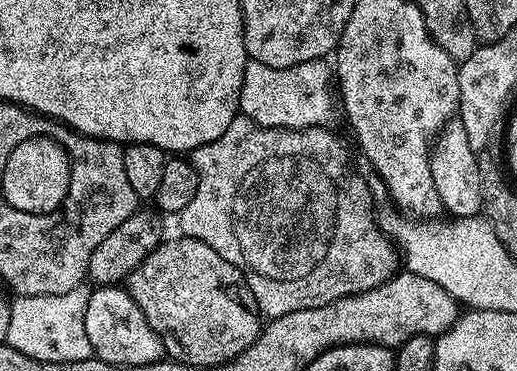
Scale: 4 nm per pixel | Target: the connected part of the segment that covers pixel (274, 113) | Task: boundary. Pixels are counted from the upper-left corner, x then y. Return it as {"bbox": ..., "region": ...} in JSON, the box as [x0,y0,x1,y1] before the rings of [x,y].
{"bbox":[238,60,336,130],"region":[[[308,60],[288,68],[268,68],[268,64],[247,61],[238,108],[241,117],[250,118],[256,125],[283,126],[286,130],[329,127],[334,106],[336,110],[336,98],[332,93],[332,66],[329,61]]]}

